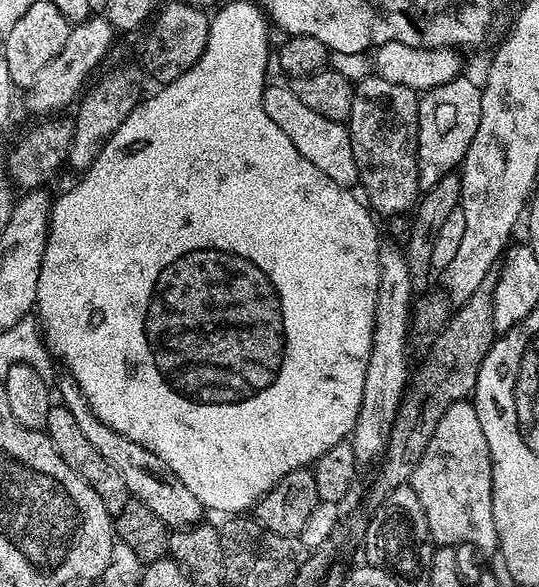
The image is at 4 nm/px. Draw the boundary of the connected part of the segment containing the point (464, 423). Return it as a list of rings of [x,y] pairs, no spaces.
[[[472,400],[456,401],[443,411],[435,435],[431,435],[427,447],[421,452],[411,484],[415,495],[419,495],[419,503],[423,503],[429,535],[438,546],[474,545],[481,553],[498,552],[491,451]]]

